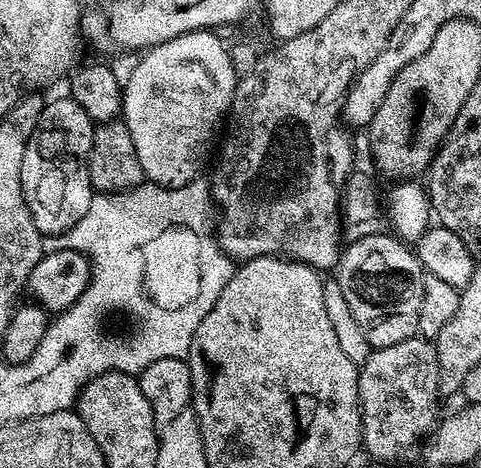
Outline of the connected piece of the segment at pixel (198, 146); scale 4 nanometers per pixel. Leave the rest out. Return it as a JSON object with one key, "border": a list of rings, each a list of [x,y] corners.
{"border":[[[194,30],[188,34],[177,36],[168,42],[162,42],[159,46],[150,47],[140,57],[137,69],[133,72],[133,77],[129,79],[129,84],[122,86],[123,88],[123,113],[121,121],[129,128],[129,136],[133,136],[133,148],[137,148],[137,160],[141,160],[141,168],[143,169],[143,177],[148,183],[157,186],[168,186],[169,188],[181,188],[187,182],[192,182],[194,178],[200,177],[203,161],[207,158],[207,153],[211,150],[211,145],[215,142],[215,133],[220,133],[221,127],[224,125],[225,119],[228,117],[231,101],[235,95],[235,87],[237,79],[234,74],[233,64],[230,63],[230,52],[228,43],[223,43],[218,38],[218,33],[211,30]]]}

